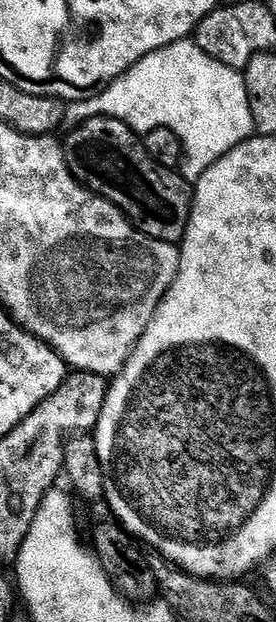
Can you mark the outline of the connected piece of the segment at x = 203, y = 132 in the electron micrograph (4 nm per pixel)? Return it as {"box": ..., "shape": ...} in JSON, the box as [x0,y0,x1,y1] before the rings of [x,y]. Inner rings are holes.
{"box":[64,39,256,183],"shape":[[[192,39],[170,43],[145,55],[136,65],[101,91],[103,92],[92,98],[88,104],[80,103],[70,107],[68,105],[64,113],[65,118],[76,123],[89,118],[90,115],[112,116],[114,119],[125,121],[141,135],[147,135],[160,127],[175,130],[183,149],[180,171],[191,183],[197,181],[220,157],[251,138],[256,129],[245,76],[239,70],[232,69],[205,53]]]}

